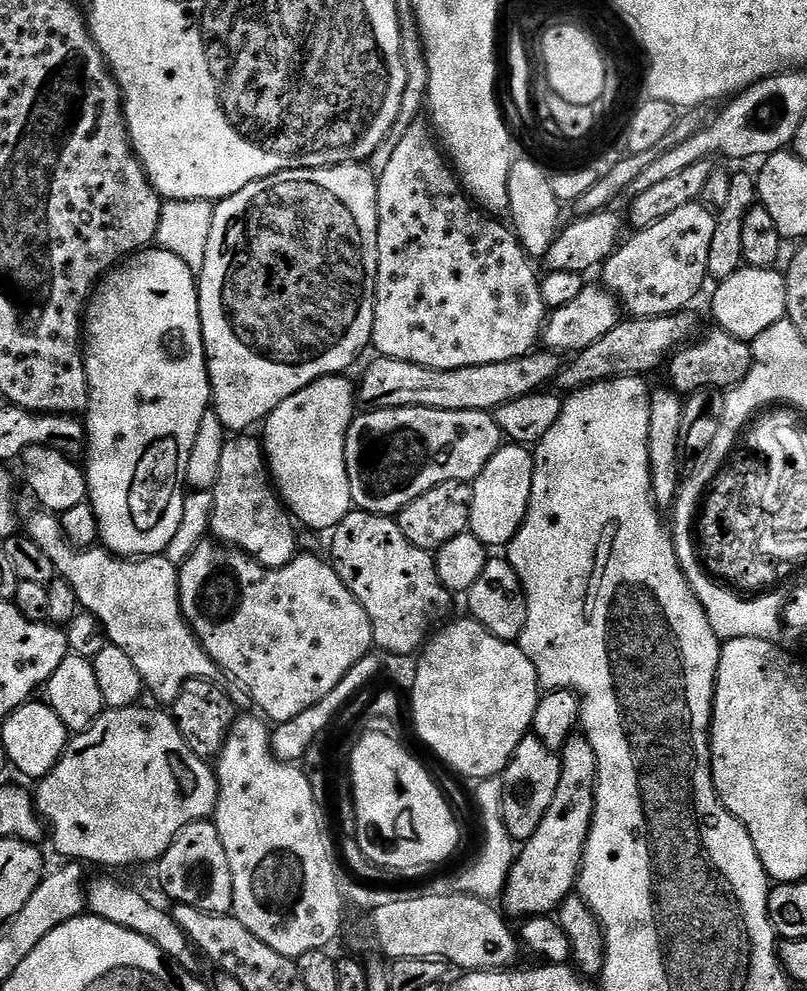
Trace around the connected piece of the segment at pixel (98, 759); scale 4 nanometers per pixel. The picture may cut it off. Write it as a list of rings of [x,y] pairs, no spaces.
[[[133,706],[130,708],[110,708],[94,723],[88,727],[85,732],[77,732],[69,739],[64,753],[60,756],[59,762],[50,770],[50,774],[39,781],[34,788],[34,803],[37,812],[40,813],[40,819],[50,829],[50,840],[52,844],[61,852],[68,856],[69,861],[83,862],[88,864],[105,864],[108,868],[124,868],[127,864],[148,864],[159,861],[160,857],[166,854],[166,850],[174,842],[174,838],[182,829],[192,820],[207,820],[216,810],[216,774],[215,771],[190,746],[186,746],[186,738],[178,730],[175,720],[167,711],[152,708],[140,708]]]

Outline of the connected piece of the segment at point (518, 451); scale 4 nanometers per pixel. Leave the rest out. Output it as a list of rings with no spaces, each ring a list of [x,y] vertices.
[[[514,443],[501,445],[494,457],[472,484],[469,531],[489,548],[505,547],[516,536],[528,512],[530,490],[533,488],[535,457],[525,446]]]

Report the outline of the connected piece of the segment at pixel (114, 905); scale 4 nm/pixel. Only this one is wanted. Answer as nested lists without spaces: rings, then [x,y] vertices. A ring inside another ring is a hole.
[[[100,876],[93,884],[91,881],[87,885],[86,908],[93,916],[102,918],[106,922],[114,922],[134,934],[142,934],[142,938],[154,942],[154,946],[158,946],[158,950],[162,950],[168,959],[176,961],[190,973],[199,973],[201,957],[195,947],[188,943],[186,934],[180,929],[178,922],[174,922],[171,911],[163,912],[158,905],[151,904],[138,889],[131,888],[120,880]]]

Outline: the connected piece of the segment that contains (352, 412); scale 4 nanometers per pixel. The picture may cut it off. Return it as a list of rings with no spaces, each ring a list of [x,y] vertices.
[[[347,375],[323,376],[310,386],[298,390],[276,407],[263,425],[265,461],[277,495],[284,501],[289,513],[301,524],[306,524],[314,532],[331,531],[340,524],[342,518],[353,509],[350,494],[349,474],[346,470],[345,444],[349,427],[358,415],[358,392],[348,381]]]

